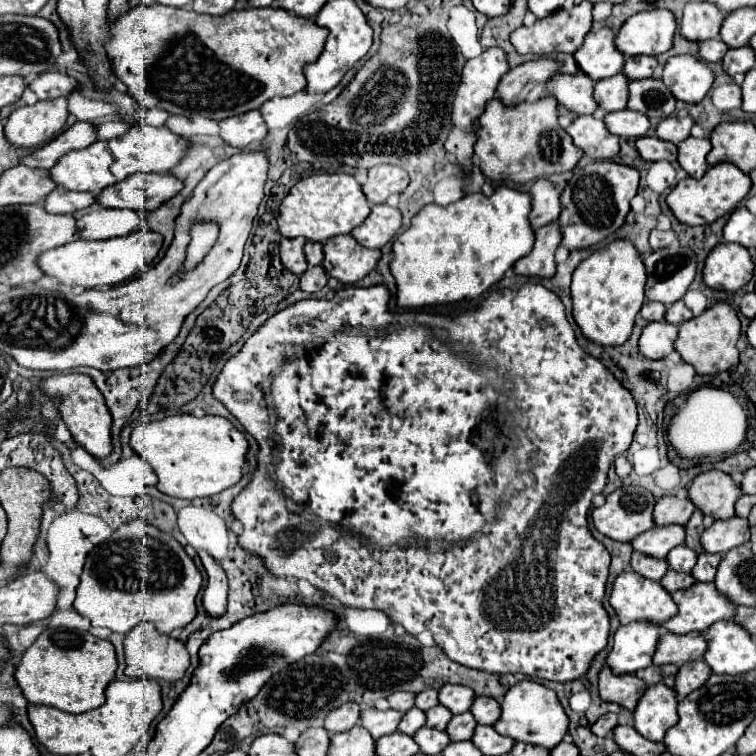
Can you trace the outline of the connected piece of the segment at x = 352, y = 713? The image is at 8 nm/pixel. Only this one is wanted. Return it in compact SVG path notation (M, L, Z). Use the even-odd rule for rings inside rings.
M348 702L346 706L340 706L338 710L332 710L326 716L326 724L324 726L326 726L326 730L330 734L336 734L336 732L350 730L358 722L360 722L360 706L356 702Z

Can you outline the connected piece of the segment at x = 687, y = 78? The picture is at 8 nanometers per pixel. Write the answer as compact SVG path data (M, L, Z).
M672 56L662 68L662 82L676 100L696 104L708 94L714 74L694 56Z

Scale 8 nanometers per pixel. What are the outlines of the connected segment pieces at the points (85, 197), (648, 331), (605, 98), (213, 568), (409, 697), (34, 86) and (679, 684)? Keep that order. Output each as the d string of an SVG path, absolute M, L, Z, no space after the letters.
M62 188L52 190L46 200L44 200L44 208L50 214L72 214L80 208L86 208L94 204L94 194L86 194L86 192L68 192Z
M664 320L648 324L640 336L640 352L648 360L662 360L674 350L676 334L678 334L678 328Z
M616 74L612 78L596 82L594 100L596 100L598 108L604 108L606 112L624 110L626 98L628 98L626 86L628 86L628 78L624 74Z
M198 552L200 560L208 574L208 584L202 590L202 606L210 618L220 618L226 614L226 590L228 590L228 578L224 570L206 554Z
M394 692L388 696L390 706L398 712L408 712L410 708L414 708L414 700L416 700L416 694L412 692Z
M44 72L36 80L32 80L28 88L40 100L48 100L56 96L68 96L76 88L76 80L66 74L58 74L58 72Z
M704 660L684 664L676 674L676 688L674 688L676 694L680 698L684 698L686 694L690 694L698 686L702 686L710 678L710 674L712 674L712 670Z

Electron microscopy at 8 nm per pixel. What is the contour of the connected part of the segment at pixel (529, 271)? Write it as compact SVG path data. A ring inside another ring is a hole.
M558 222L542 226L536 230L536 242L528 256L520 258L514 264L514 272L518 276L538 276L538 278L552 278L556 272L554 252L560 244Z

